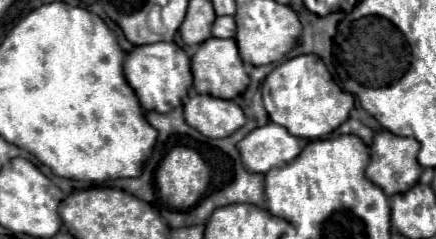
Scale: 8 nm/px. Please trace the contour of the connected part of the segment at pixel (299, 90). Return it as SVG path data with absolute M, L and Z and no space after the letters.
M315 54L295 56L281 62L263 82L263 104L271 122L281 124L297 138L317 140L337 130L353 108L353 96L343 92L331 78L323 60Z

